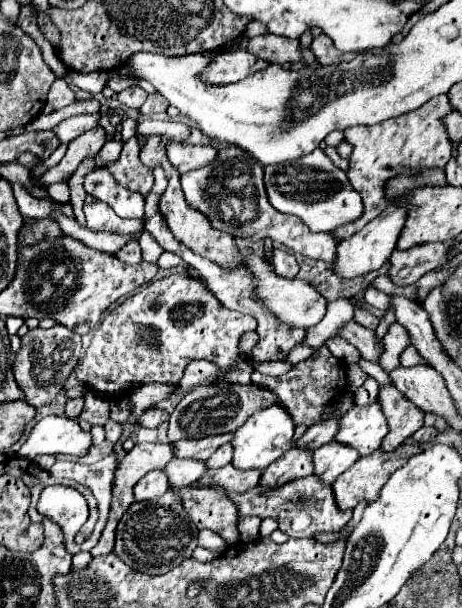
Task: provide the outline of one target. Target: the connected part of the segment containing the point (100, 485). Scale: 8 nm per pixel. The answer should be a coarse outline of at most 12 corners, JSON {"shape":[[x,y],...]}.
{"shape":[[115,453],[97,464],[57,460],[53,478],[87,486],[97,500],[99,520],[91,536],[79,546],[89,552],[105,528]]}

